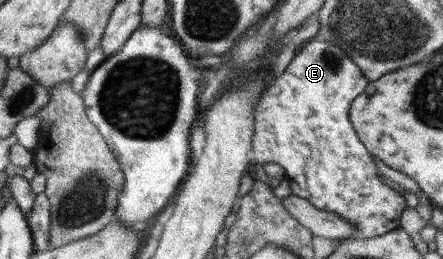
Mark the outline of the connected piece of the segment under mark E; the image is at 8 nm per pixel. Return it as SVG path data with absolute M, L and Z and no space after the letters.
M309 40L299 47L294 59L290 62L286 70L284 70L284 74L278 78L274 78L274 85L270 86L266 92L262 93L262 98L260 98L260 102L258 102L258 106L256 106L253 112L254 126L251 140L253 148L251 158L253 163L260 163L262 165L266 163L275 163L280 165L286 172L285 178L289 182L291 194L295 194L300 198L305 198L320 210L338 213L344 220L351 222L355 228L357 228L355 232L357 237L364 239L382 236L391 230L399 228L402 211L407 207L406 199L404 199L402 194L398 193L398 191L392 189L392 187L386 185L378 178L380 173L375 164L373 155L370 154L367 147L358 140L358 136L356 136L356 132L354 132L354 128L352 128L352 122L348 120L350 102L352 102L360 92L365 93L368 84L370 84L369 82L370 80L360 71L360 67L354 66L354 62L348 60L348 56L346 56L338 46L334 46L330 42Z

